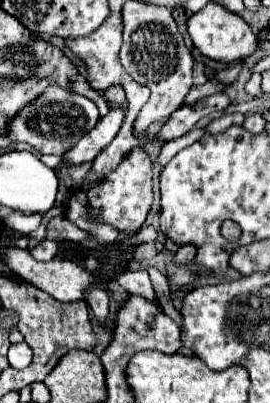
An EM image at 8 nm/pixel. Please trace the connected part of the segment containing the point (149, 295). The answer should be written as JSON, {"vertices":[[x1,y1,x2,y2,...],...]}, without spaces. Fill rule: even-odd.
{"vertices":[[123,271,117,275,117,281,121,283,121,287,125,287,131,295,139,295,147,301,155,301,157,293,151,285,151,279,147,277,147,271],[128,275,136,275,129,277]]}

